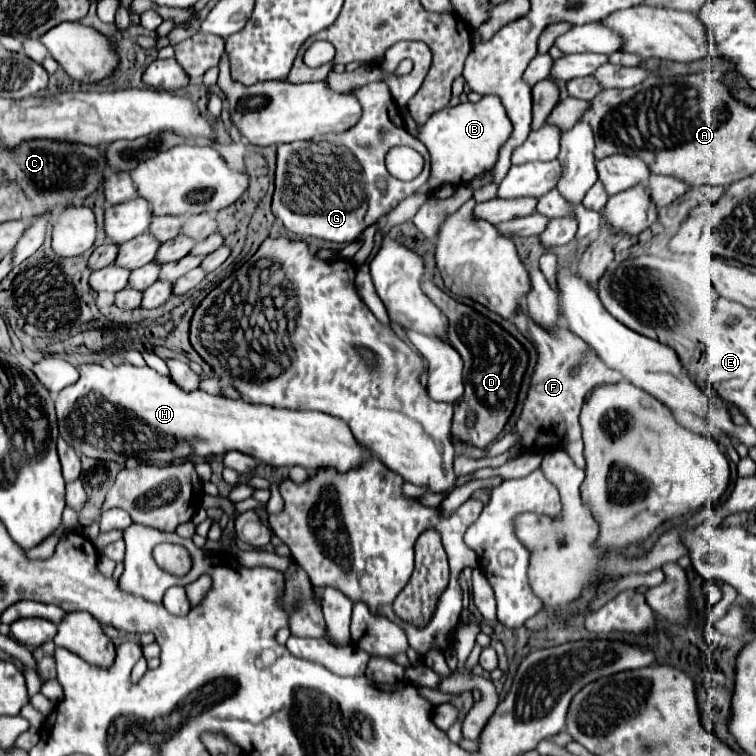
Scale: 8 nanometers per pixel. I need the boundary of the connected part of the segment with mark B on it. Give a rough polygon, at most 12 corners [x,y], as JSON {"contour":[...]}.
{"contour":[[496,95],[434,113],[428,191],[492,169],[512,123]]}

